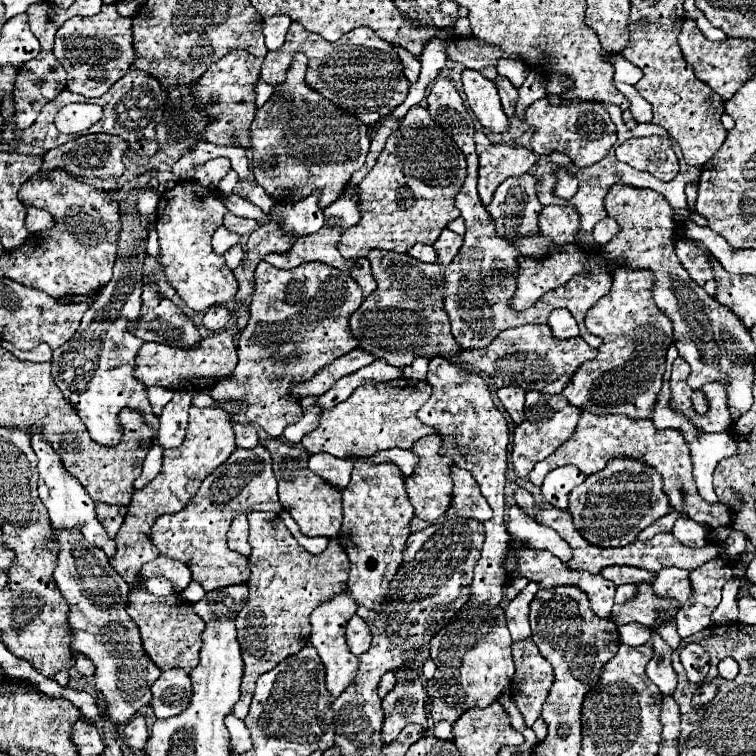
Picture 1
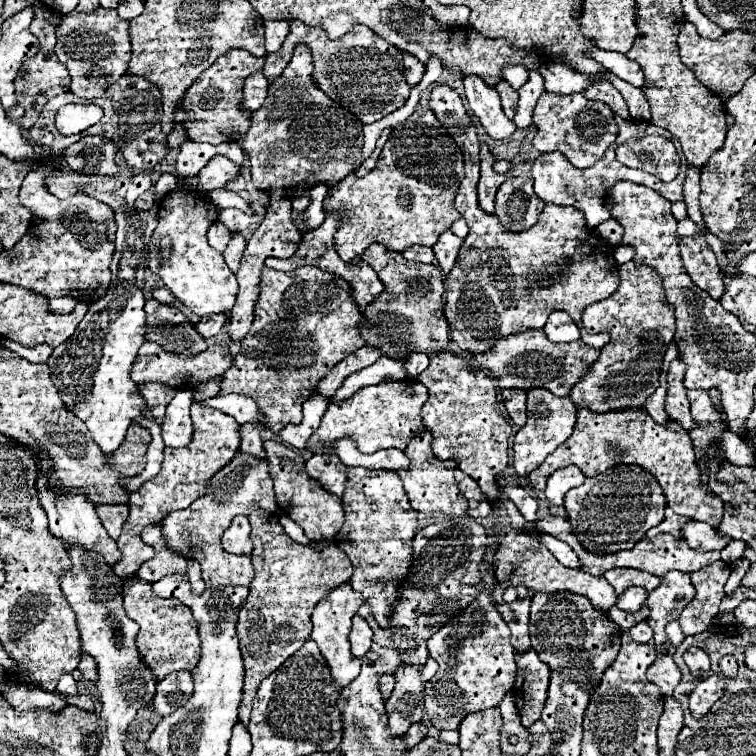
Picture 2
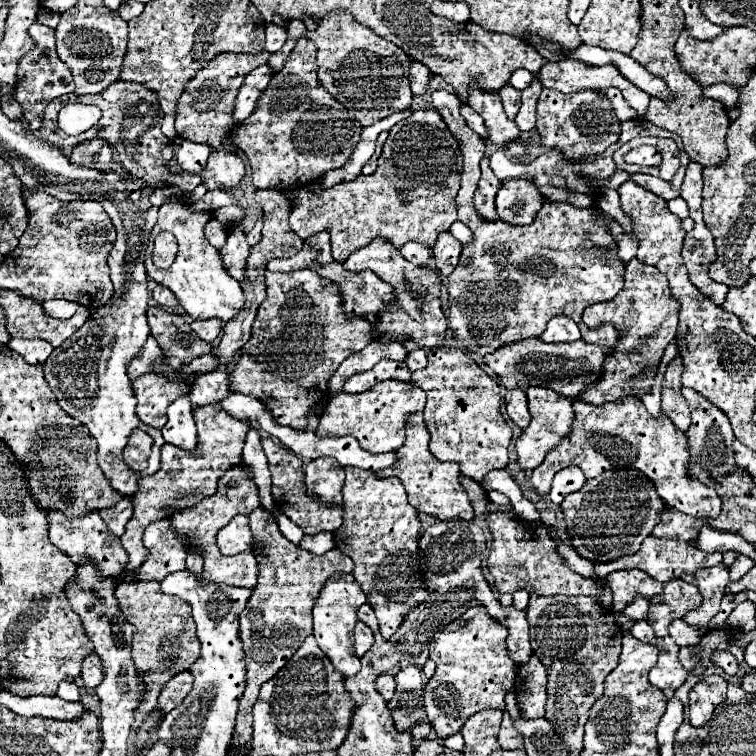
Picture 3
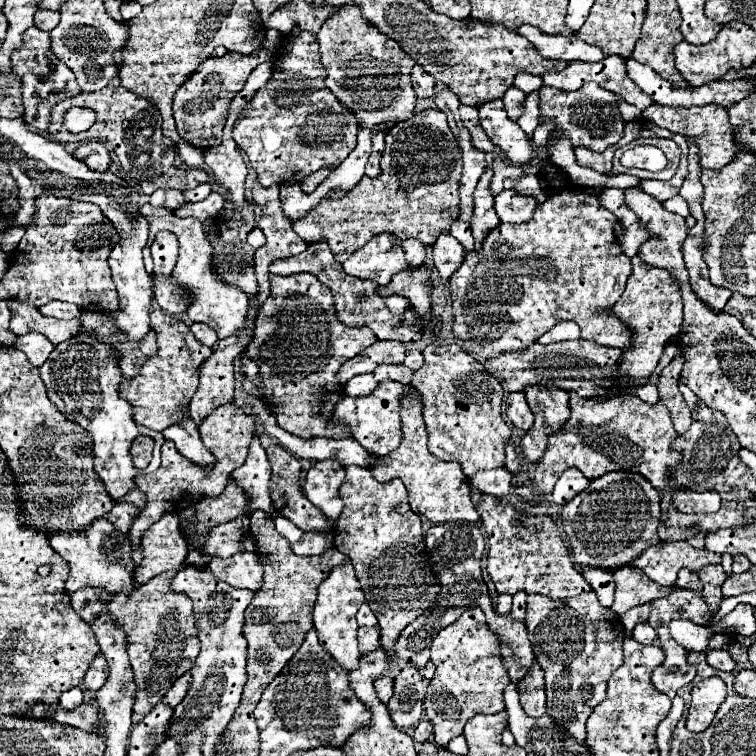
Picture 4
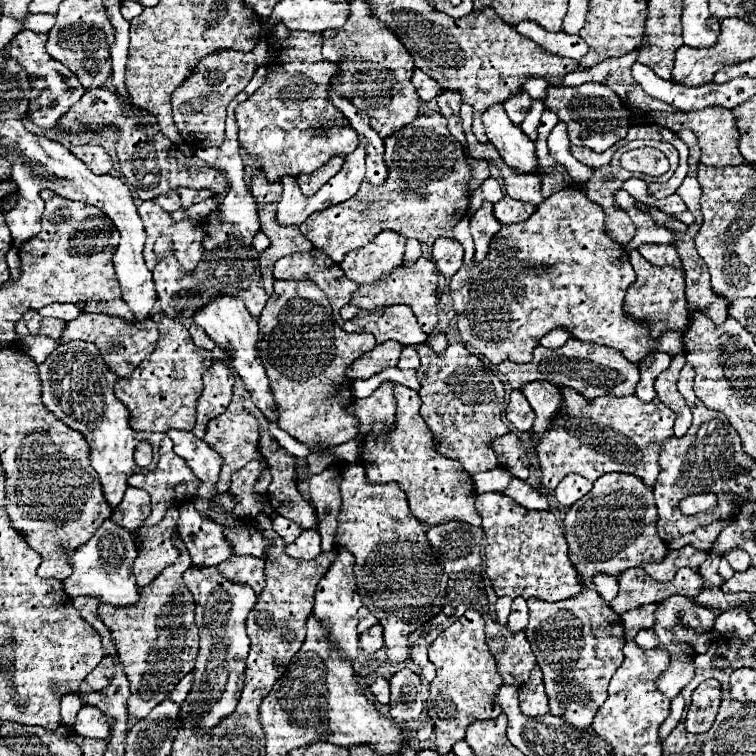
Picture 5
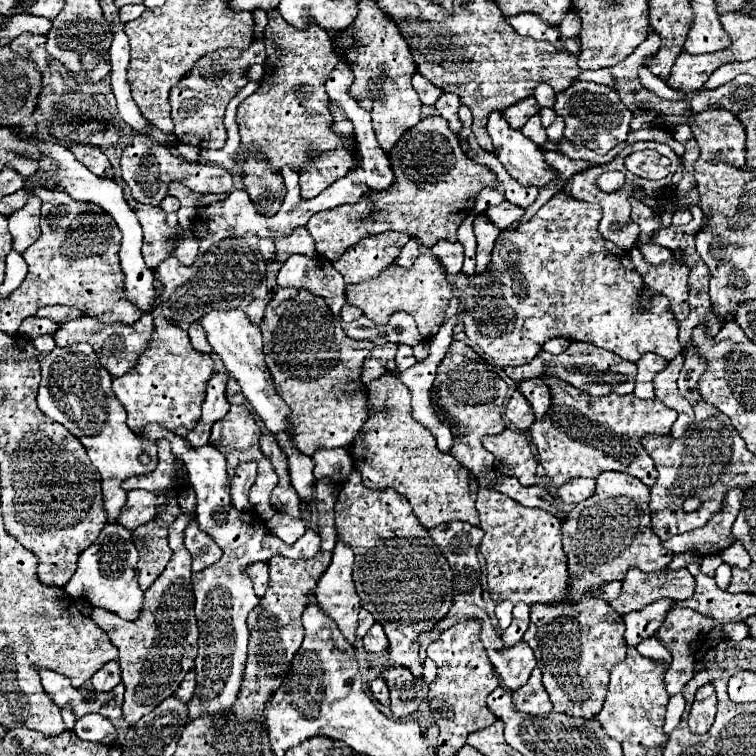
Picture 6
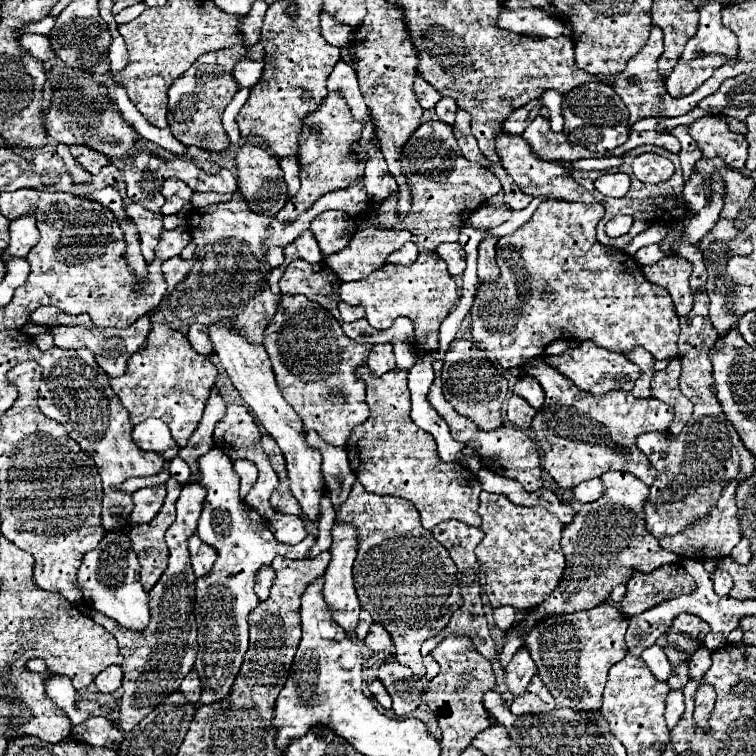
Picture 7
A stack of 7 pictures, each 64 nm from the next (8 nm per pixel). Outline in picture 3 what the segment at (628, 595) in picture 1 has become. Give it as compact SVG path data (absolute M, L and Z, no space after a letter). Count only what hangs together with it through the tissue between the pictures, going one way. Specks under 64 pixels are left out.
M640 596L630 606L626 606L626 610L624 610L624 616L628 616L634 622L636 620L644 620L646 614L648 614L648 600L644 600Z

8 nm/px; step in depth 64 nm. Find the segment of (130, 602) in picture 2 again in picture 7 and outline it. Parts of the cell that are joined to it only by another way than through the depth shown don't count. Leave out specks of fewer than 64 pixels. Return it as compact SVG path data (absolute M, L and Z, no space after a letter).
M190 484L182 488L182 494L176 502L178 516L174 524L166 532L166 544L170 550L170 562L166 572L160 576L158 584L152 588L150 596L150 624L148 628L138 634L120 628L114 620L108 616L96 612L92 620L100 626L104 626L108 632L114 634L118 640L120 652L124 654L126 662L122 666L124 670L124 680L122 680L122 702L120 702L120 728L124 732L130 732L144 716L148 716L158 704L164 702L166 696L178 690L180 682L184 676L194 668L196 660L196 620L194 620L194 588L196 588L196 576L190 564L190 554L188 554L188 536L196 534L198 518L202 512L204 504L204 486L200 484Z

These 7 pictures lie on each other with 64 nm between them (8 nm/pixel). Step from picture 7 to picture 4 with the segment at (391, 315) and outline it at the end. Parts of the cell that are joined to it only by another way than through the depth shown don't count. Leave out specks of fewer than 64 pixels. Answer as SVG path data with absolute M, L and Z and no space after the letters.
M426 264L398 272L386 286L378 286L378 296L402 296L406 298L416 314L422 318L424 326L434 318L432 314L432 272Z

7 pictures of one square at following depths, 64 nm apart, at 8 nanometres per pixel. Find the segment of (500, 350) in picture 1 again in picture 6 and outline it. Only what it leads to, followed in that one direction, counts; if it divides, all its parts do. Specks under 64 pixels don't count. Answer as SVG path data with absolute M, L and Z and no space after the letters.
M570 342L570 346L554 356L548 352L540 352L530 364L526 366L508 366L504 368L506 376L512 378L516 384L528 378L540 378L540 376L556 376L560 380L566 380L568 384L580 388L582 392L590 396L606 396L606 394L630 394L634 390L634 378L636 378L636 364L620 358L614 352L608 352L604 348L596 348L588 342Z

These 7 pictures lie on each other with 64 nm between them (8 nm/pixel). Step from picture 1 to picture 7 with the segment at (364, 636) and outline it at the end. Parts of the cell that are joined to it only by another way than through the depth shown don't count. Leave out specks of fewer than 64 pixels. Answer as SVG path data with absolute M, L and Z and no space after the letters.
M374 622L372 628L370 628L370 632L368 632L368 636L366 636L366 640L364 640L364 644L370 650L374 650L374 652L390 650L392 648L392 638L390 638L390 634L378 622Z

